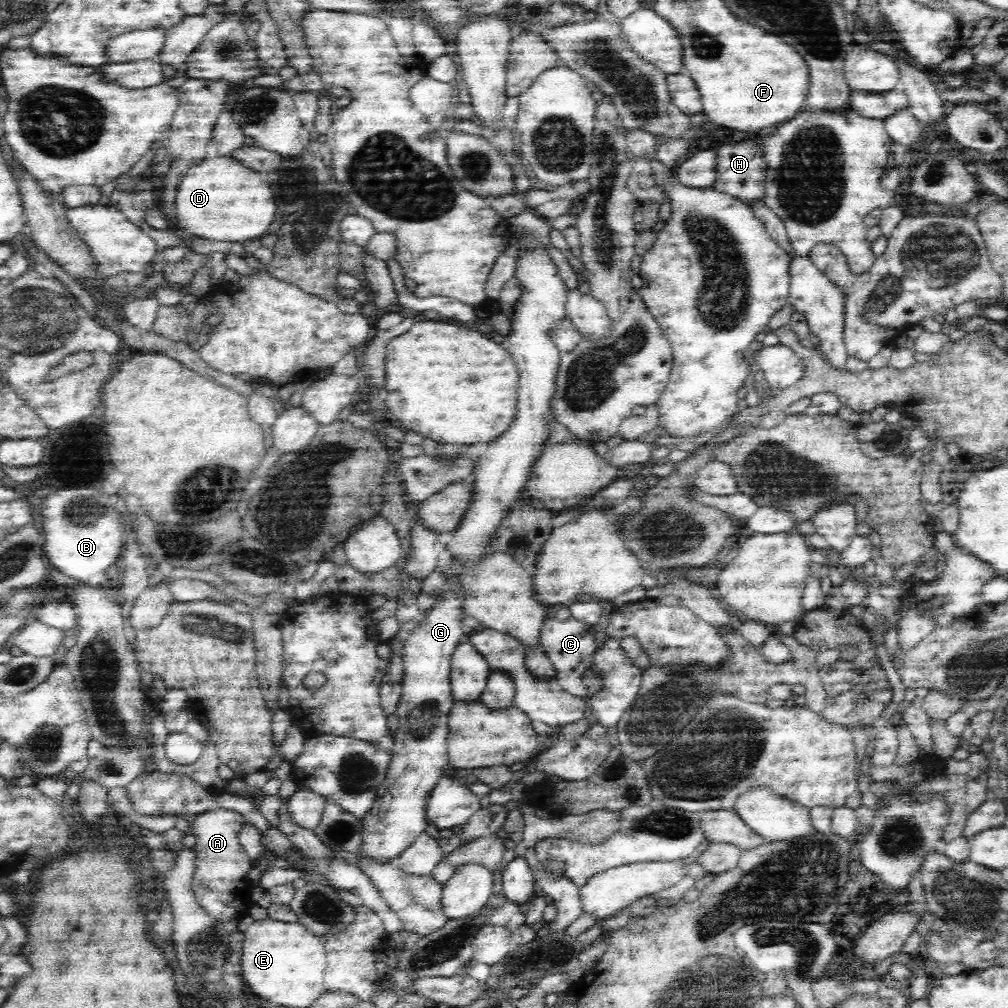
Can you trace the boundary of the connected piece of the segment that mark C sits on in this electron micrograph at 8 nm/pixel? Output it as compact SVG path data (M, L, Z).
M548 617L542 625L540 640L546 656L554 667L554 680L560 689L571 696L588 699L586 686L582 683L582 672L590 666L590 660L592 660L592 654L597 645L594 625L572 618L560 621L556 617Z

